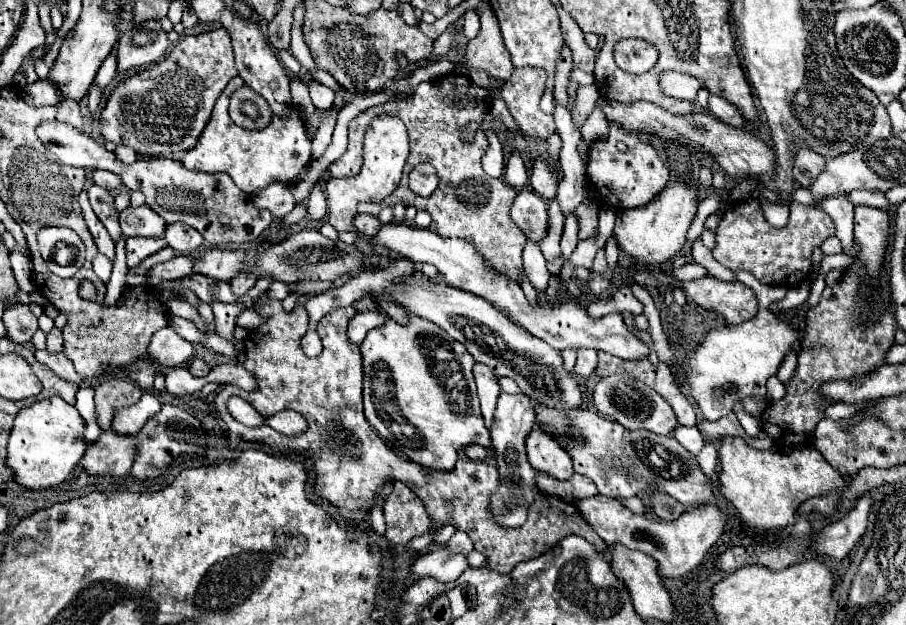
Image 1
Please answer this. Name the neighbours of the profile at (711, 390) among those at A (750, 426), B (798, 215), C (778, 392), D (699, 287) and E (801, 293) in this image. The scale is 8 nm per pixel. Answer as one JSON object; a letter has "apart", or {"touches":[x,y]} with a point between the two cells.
{"A":{"touches":[734,402]},"B":{"touches":[761,281]},"C":{"touches":[766,386]},"D":{"touches":[756,299]},"E":{"touches":[775,301]}}

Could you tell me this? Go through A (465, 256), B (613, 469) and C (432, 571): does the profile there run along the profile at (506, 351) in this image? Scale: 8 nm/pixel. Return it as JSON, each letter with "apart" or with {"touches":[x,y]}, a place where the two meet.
{"A":{"touches":[505,314]},"B":{"touches":[557,408]},"C":"apart"}

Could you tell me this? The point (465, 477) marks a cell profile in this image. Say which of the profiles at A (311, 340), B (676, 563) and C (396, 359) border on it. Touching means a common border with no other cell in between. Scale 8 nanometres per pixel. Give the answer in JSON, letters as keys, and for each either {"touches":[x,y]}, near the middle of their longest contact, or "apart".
{"A":{"touches":[320,341]},"B":{"touches":[590,526]},"C":{"touches":[362,402]}}

